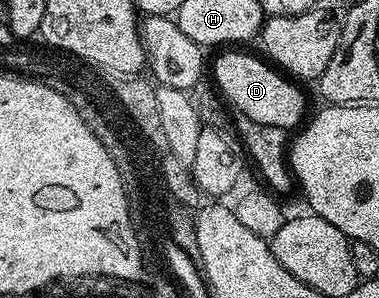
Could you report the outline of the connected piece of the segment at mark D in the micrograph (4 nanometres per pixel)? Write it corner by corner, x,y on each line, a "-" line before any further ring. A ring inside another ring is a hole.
236,51
221,52
224,54
216,61
216,85
224,92
223,100
229,106
232,104
236,113
250,115
254,123
270,123
270,127
295,130
305,120
301,86
259,56
256,58
248,53
232,52

